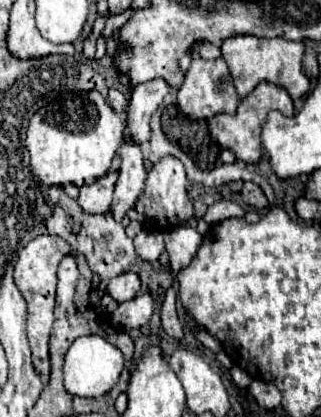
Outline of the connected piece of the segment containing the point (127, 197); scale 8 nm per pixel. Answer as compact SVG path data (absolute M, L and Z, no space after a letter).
M128 140L122 142L118 156L122 158L122 166L118 170L118 182L114 188L114 198L110 212L120 222L128 210L134 208L136 200L144 192L146 186L146 168L142 164L140 148Z

